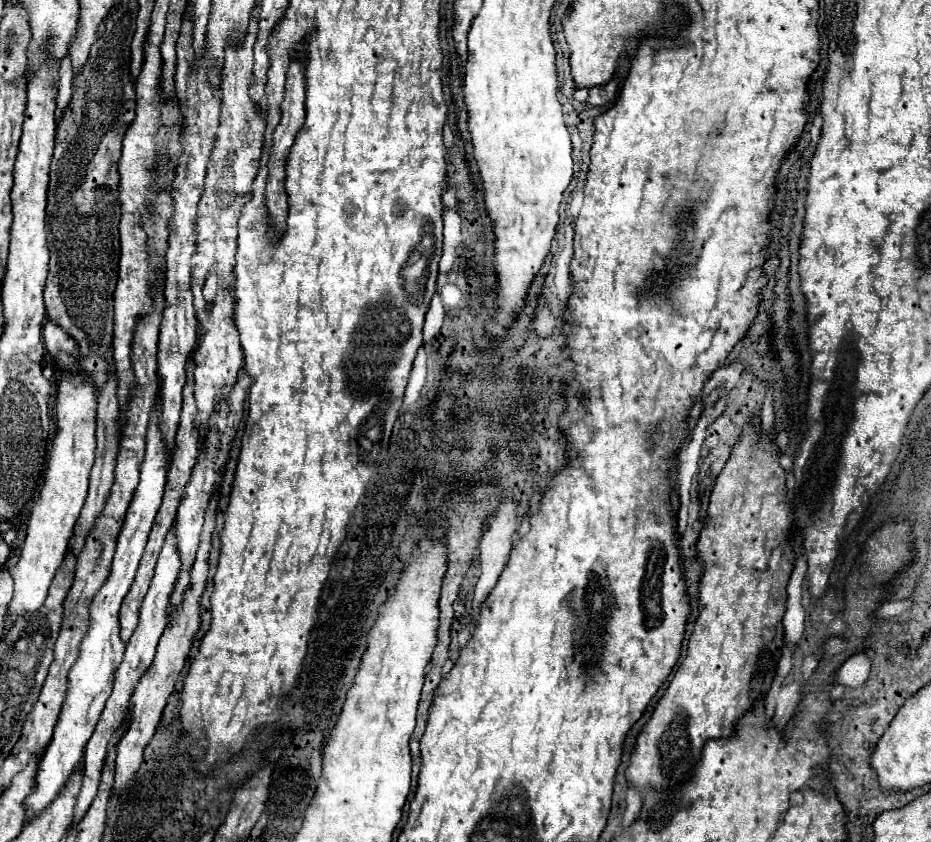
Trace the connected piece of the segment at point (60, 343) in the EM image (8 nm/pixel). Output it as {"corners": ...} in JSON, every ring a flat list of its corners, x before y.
{"corners":[[52,320,44,322,44,326,42,326,42,338,44,338,44,344,46,344,47,355,52,358,54,364,56,364,56,356,60,352,66,352,66,354,70,354,76,360,80,360,80,357,82,357,76,340,72,336,68,336]]}

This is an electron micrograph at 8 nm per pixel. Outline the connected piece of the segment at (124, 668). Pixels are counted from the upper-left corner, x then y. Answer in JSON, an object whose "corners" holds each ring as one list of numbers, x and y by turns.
{"corners":[[172,526,168,530,168,534,166,534,166,540,164,540,158,564,156,564,156,572,154,572,152,584,148,588,148,594,144,596,144,602,142,602,142,608,140,608,140,622,138,622,134,634,132,634,132,638,128,640,126,652,124,652,124,660,122,660,122,664,116,670,112,694,106,700,102,716,100,716,100,720,96,724,96,730,94,730,92,738,86,744,86,752,84,752,84,782,82,782,82,790,78,794,78,804,76,804,76,810,74,810,74,822,78,822,86,814,88,806,92,804,92,800,96,796,98,782,100,782,100,772,102,772,104,756,106,756,106,744,112,738,112,734,120,728,120,724,124,722,130,696,132,696,136,684,140,682,142,674,152,664,158,640,160,640,160,636,162,636,162,632,166,628,166,622,168,622,168,602,170,602,170,596,172,596,172,588,174,588,174,584,176,584,176,580,180,576,180,564,182,562,180,562,180,554,178,554,178,546,176,546,176,526]]}

